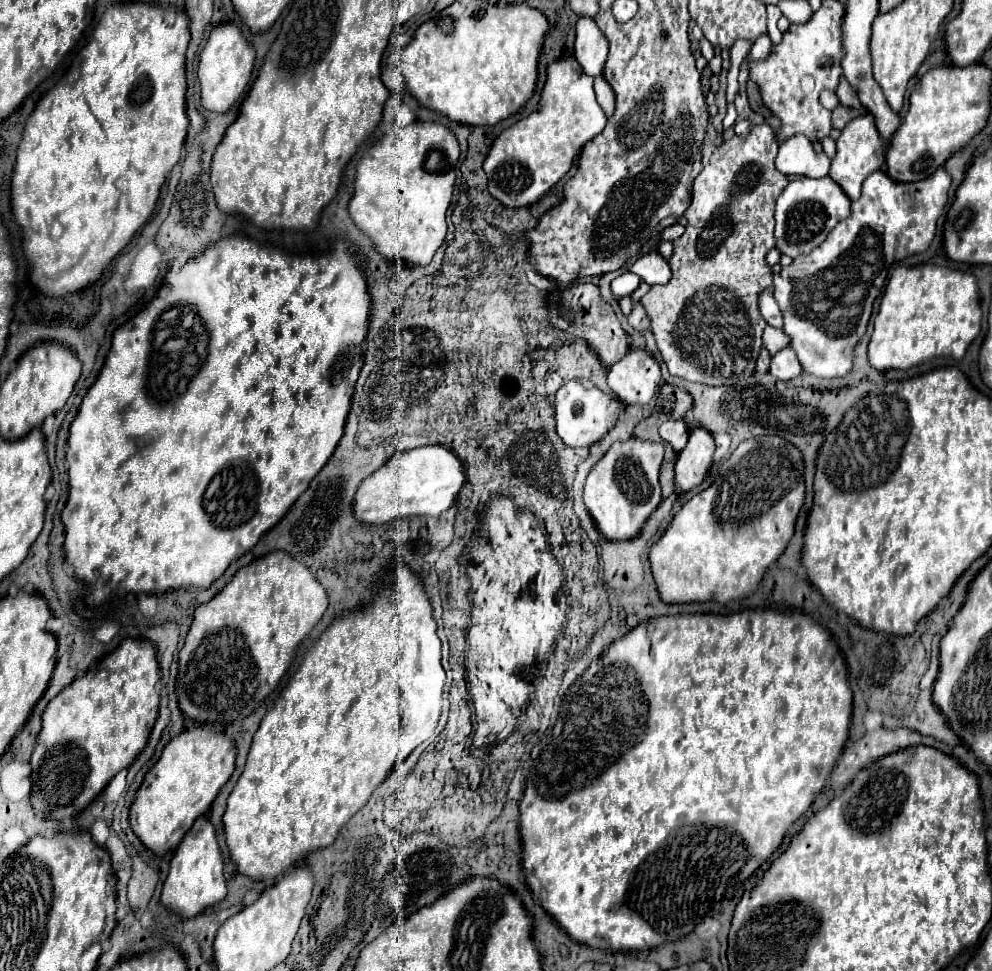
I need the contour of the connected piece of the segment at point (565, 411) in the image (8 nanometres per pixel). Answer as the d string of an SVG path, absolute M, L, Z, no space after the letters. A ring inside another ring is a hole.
M569 379L555 393L555 427L557 435L569 447L591 447L597 443L617 421L617 411L621 409L621 401L601 391L593 381Z

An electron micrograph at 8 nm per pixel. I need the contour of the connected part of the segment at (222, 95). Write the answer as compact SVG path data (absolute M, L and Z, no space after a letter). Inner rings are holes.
M231 23L217 25L211 31L209 41L199 57L197 77L201 87L201 105L213 113L227 113L249 85L253 61L255 61L255 49L245 41L241 31Z

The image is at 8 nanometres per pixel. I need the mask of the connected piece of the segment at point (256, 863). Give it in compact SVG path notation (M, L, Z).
M401 567L397 571L397 581L393 589L385 589L379 599L375 599L369 607L359 611L349 611L347 615L341 615L335 619L327 631L317 639L317 643L307 651L303 657L297 673L291 677L285 691L275 701L275 707L269 709L253 737L253 745L247 757L247 765L229 795L227 809L223 815L223 825L227 827L225 839L231 853L231 861L235 863L237 871L253 881L263 881L267 877L277 877L285 873L291 865L297 861L303 861L311 851L323 849L331 845L337 839L339 829L369 801L373 791L383 783L383 779L391 773L391 769L403 761L419 743L429 739L437 727L437 721L441 717L441 695L445 685L445 669L441 665L441 641L437 637L437 623L431 613L431 603L423 591L421 581L407 569Z

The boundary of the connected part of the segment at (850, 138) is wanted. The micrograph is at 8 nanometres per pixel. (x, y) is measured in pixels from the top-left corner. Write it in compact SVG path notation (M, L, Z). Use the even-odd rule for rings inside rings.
M863 113L863 115L855 117L853 121L849 121L845 125L845 129L841 131L841 135L837 139L837 153L831 159L829 177L835 183L839 183L839 187L845 191L845 195L851 201L855 201L861 195L861 185L863 185L865 177L879 171L883 163L885 163L885 147L883 147L879 131L875 127L875 119L871 119L871 115L867 115L867 113Z

